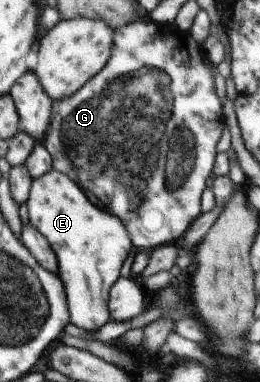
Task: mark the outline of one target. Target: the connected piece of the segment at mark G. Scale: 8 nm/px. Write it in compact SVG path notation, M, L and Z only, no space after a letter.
M140 19L116 30L112 57L108 65L90 82L62 101L53 105L53 120L46 131L43 144L53 157L53 169L64 172L75 180L99 207L114 211L127 224L132 243L138 251L151 252L156 248L178 243L192 224L203 214L203 195L208 187L208 179L214 171L214 161L218 155L218 141L227 126L222 100L216 95L217 66L208 61L208 47L193 41L188 30L180 31L176 23L158 23L152 19Z

